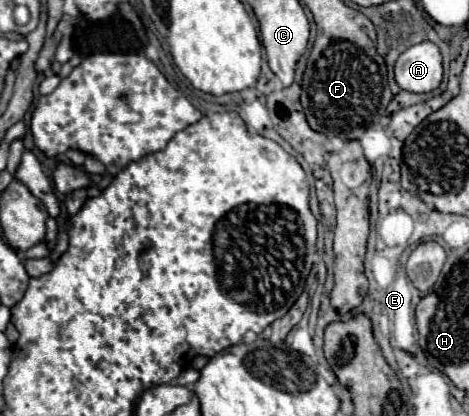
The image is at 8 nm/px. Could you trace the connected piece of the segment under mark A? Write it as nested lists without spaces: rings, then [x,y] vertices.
[[[423,41],[403,51],[395,63],[395,81],[409,93],[431,93],[443,79],[437,45]]]

